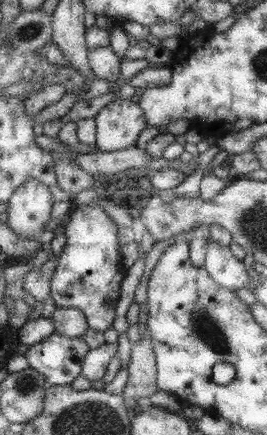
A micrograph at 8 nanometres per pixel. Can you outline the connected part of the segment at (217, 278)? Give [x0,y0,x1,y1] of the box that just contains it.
[203,239,250,292]

